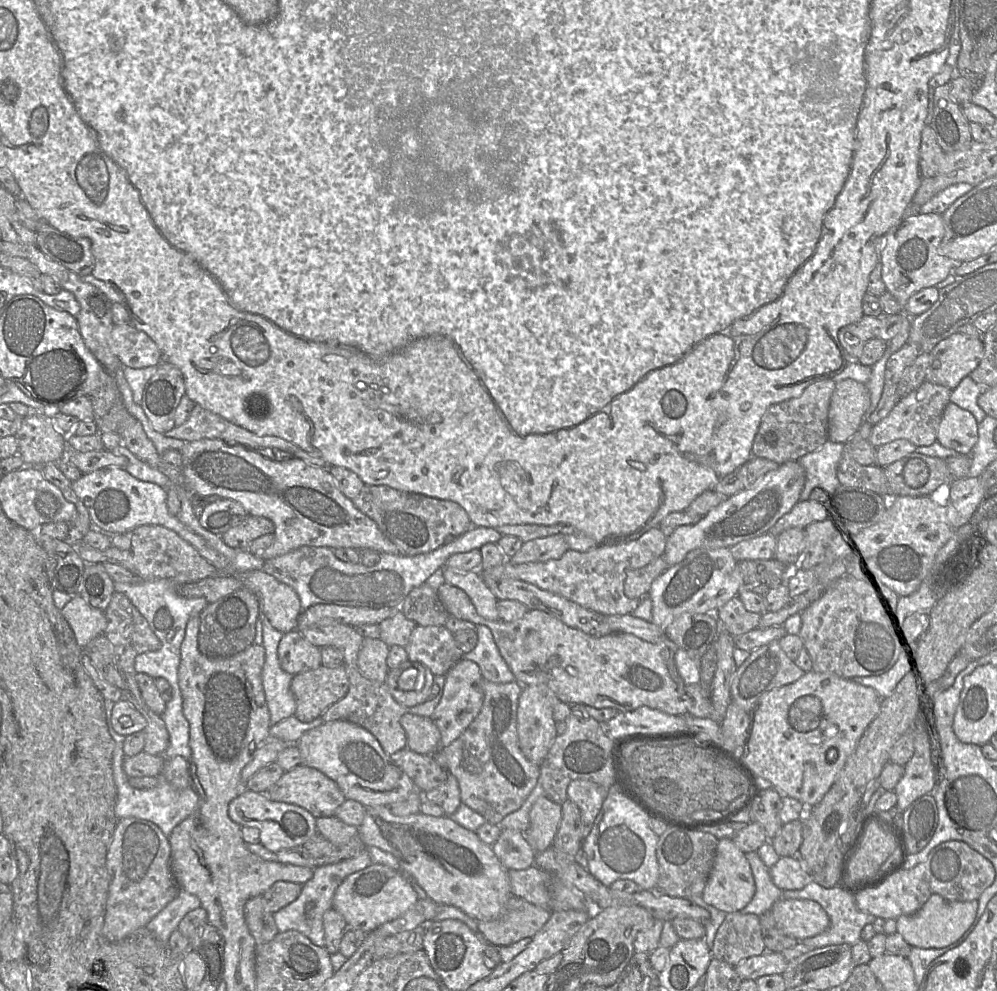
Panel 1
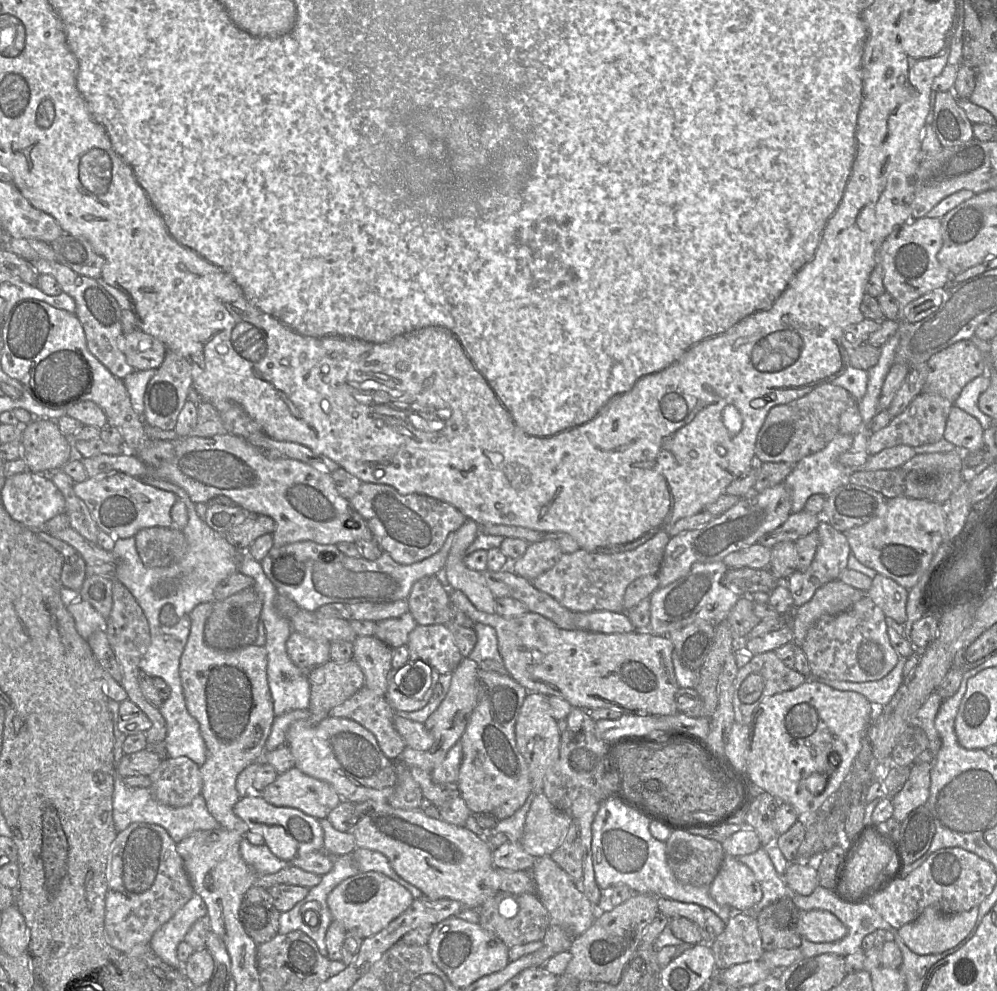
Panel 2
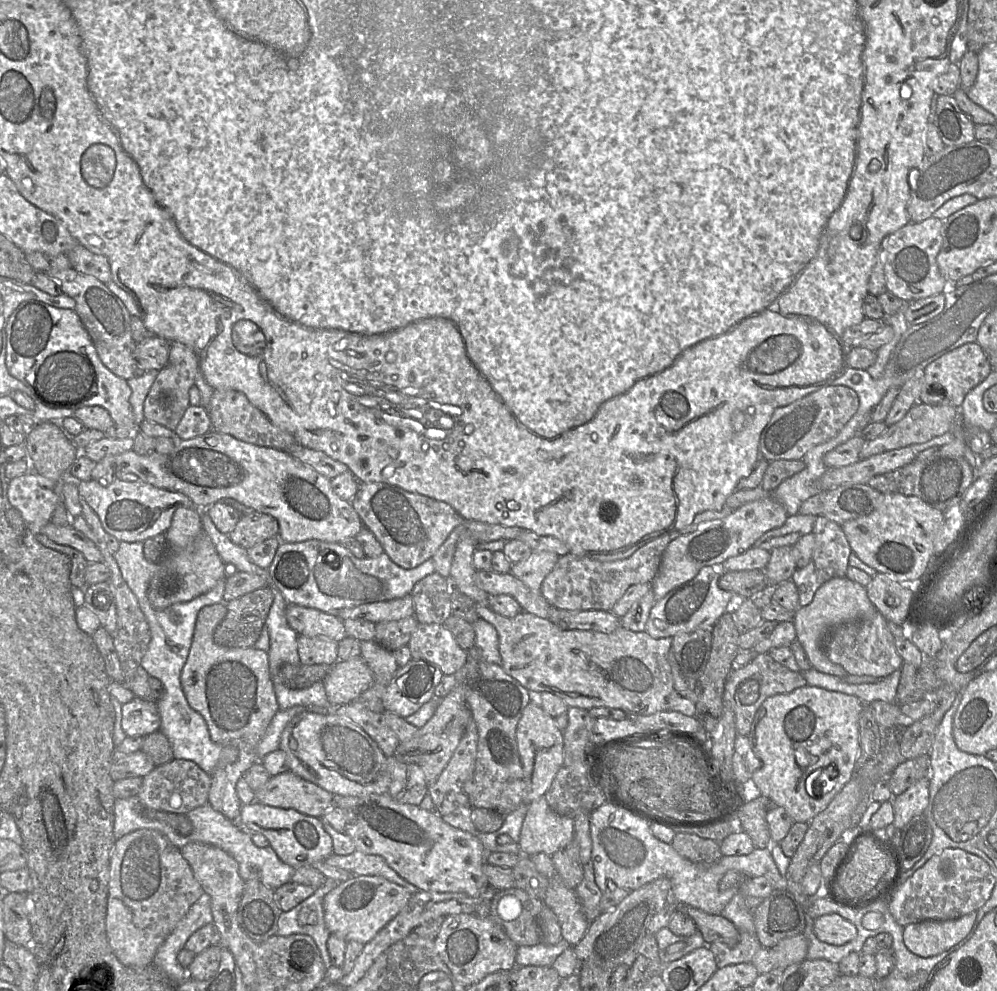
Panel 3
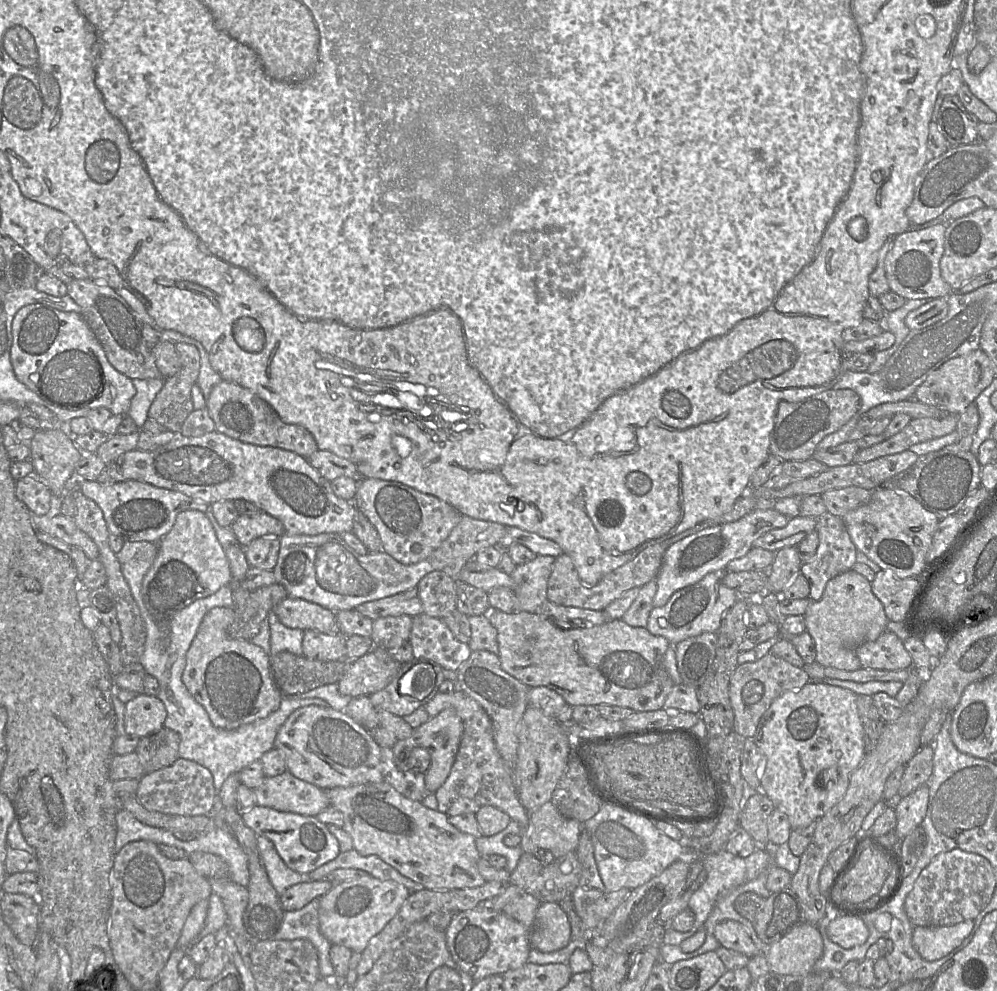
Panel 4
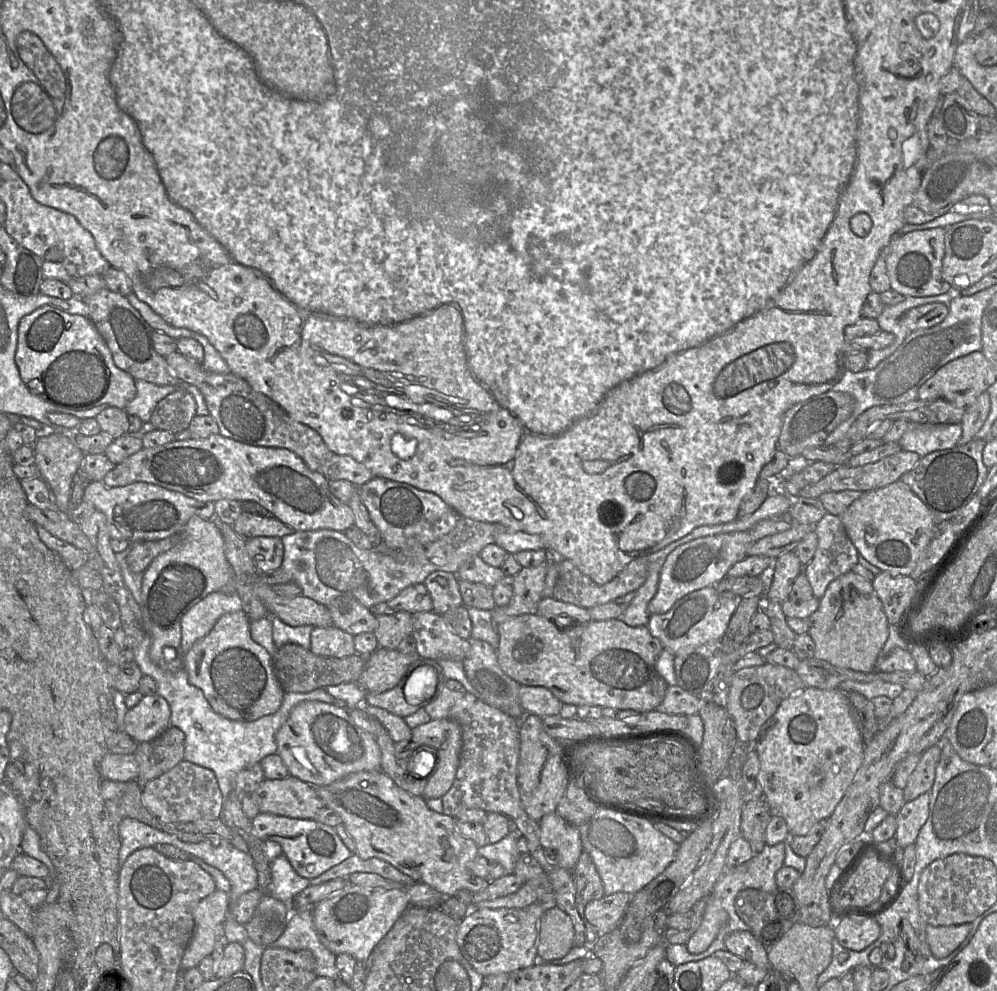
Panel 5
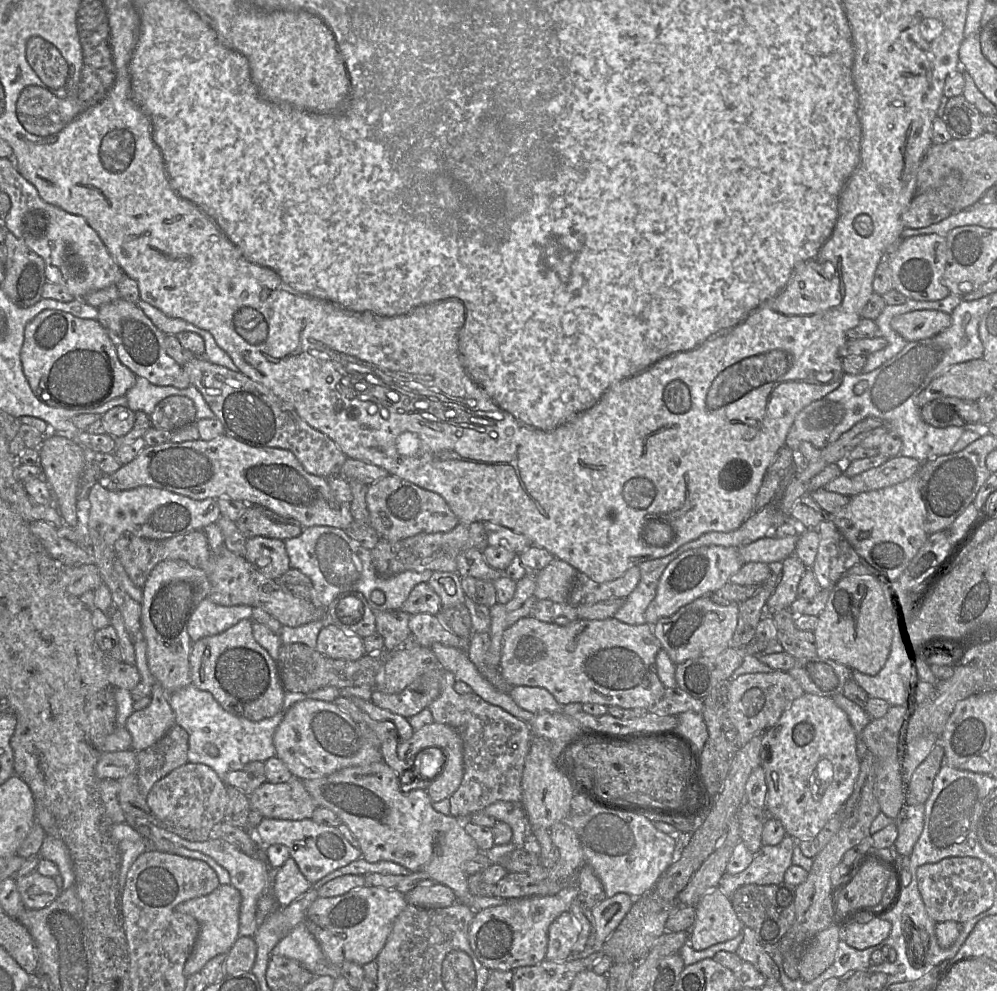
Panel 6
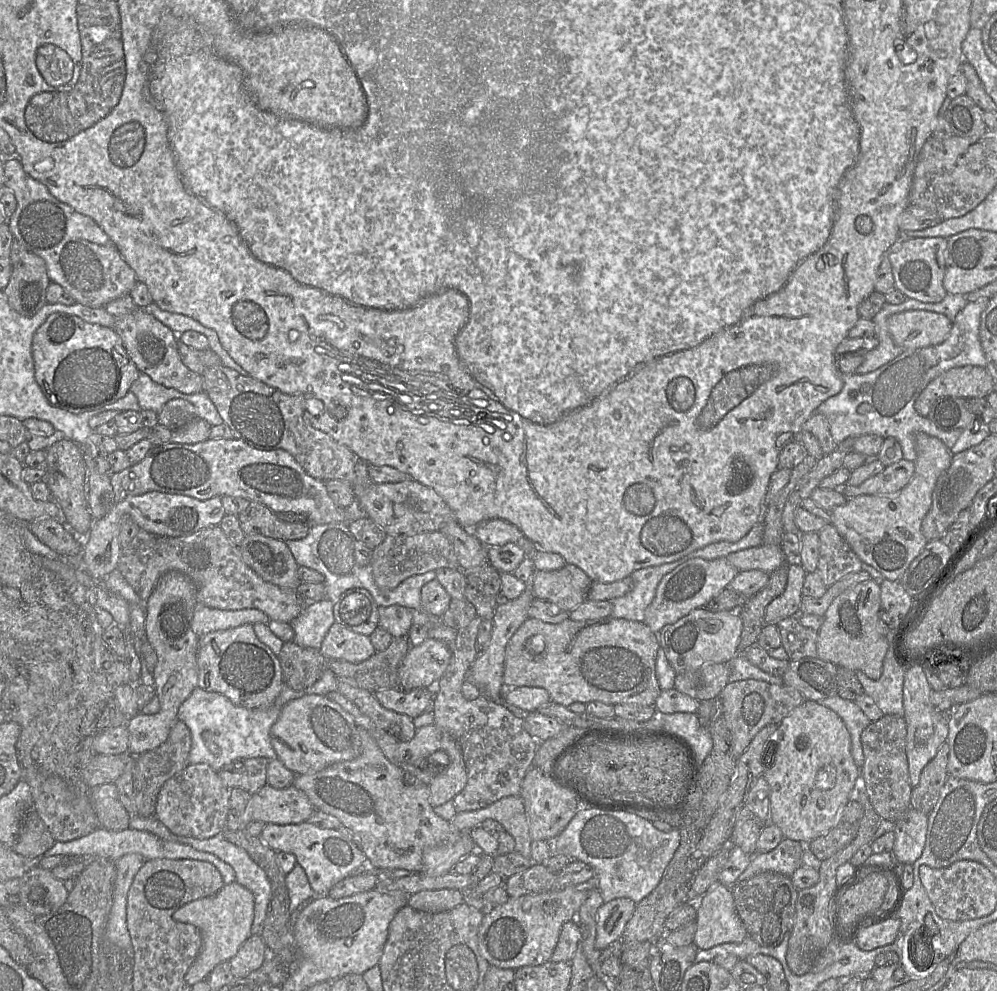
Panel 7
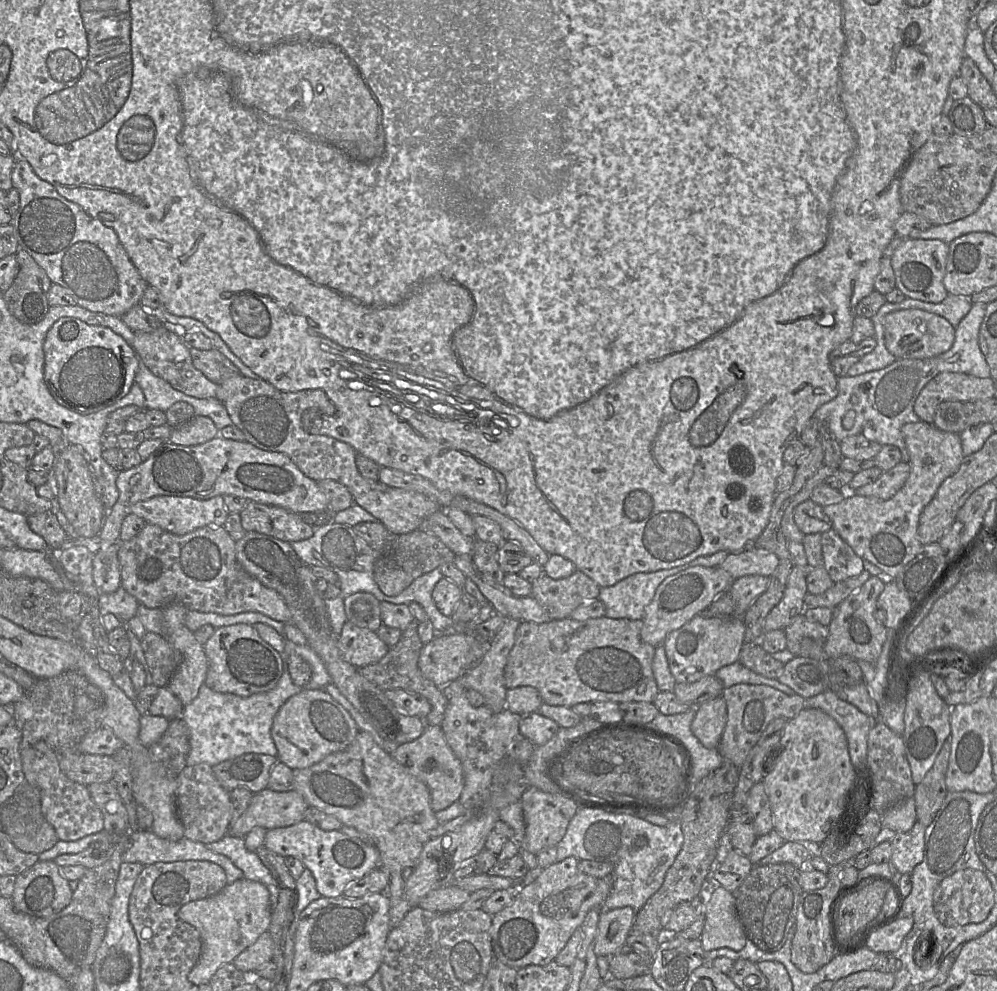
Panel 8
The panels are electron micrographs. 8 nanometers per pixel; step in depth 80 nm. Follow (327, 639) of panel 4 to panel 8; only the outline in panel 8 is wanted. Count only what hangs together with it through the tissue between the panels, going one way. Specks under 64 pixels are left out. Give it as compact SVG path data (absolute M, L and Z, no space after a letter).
M346 622L341 630L338 648L343 659L357 668L379 662L389 651L376 632L350 622Z

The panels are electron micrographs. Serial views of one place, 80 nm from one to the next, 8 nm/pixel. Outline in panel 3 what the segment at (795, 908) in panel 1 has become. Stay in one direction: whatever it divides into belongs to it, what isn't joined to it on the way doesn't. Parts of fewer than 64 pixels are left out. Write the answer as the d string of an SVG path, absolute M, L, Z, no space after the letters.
M839 914L822 915L813 921L816 937L831 945L844 945L857 936L856 927Z

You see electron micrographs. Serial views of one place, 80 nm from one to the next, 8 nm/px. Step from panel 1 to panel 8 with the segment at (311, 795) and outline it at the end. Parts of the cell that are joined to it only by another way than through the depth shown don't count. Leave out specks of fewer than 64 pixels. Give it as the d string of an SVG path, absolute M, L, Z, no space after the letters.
M265 788L253 794L248 808L230 827L229 833L244 838L254 827L269 830L296 824L304 820L308 806L293 788L284 792Z

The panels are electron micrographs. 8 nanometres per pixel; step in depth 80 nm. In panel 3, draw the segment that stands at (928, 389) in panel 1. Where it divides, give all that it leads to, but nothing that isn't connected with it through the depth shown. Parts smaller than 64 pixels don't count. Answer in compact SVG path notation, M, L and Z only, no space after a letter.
M917 402L899 422L889 426L876 439L865 440L859 453L859 459L863 460L886 451L925 443L935 437L942 436L952 429L954 423L958 421L958 416L959 409L952 406L932 406Z

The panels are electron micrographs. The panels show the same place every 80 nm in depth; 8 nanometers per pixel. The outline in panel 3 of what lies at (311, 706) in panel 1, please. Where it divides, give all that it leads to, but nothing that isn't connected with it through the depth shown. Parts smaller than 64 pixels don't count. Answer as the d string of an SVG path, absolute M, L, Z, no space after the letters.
M361 657L338 660L322 680L331 707L348 704L360 697L373 683L373 672Z

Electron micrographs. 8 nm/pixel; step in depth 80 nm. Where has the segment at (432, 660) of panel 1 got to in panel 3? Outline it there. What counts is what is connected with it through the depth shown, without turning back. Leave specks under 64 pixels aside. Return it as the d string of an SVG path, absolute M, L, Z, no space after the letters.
M418 622L407 645L412 659L433 662L444 675L454 675L469 660L468 652L458 645L443 624Z

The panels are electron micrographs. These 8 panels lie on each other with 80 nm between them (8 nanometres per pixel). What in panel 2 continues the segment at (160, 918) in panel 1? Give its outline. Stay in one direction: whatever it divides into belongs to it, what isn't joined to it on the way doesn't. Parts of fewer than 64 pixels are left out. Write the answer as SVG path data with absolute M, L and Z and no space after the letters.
M194 893L192 898L153 934L150 947L165 963L182 969L183 963L177 958L177 947L184 941L191 926L206 915L207 908L203 899Z

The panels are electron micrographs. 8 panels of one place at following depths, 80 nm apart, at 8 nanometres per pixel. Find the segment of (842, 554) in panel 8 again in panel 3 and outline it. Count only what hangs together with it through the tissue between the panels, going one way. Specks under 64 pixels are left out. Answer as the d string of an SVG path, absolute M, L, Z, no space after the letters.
M822 515L817 516L813 533L816 543L812 558L805 567L798 568L791 577L798 589L800 607L811 604L816 591L825 582L832 578L845 576L852 552L841 526Z

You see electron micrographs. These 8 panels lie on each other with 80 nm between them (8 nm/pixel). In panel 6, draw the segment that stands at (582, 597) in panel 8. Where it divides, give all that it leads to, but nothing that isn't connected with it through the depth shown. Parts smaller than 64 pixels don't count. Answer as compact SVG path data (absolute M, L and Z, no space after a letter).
M554 558L543 569L534 572L536 579L535 597L557 603L567 602L578 571L569 563Z

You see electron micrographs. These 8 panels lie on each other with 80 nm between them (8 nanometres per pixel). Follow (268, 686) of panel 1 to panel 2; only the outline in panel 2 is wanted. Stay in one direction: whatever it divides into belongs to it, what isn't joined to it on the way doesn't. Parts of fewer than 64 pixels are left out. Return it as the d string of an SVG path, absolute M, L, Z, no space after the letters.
M245 552L241 556L238 571L253 578L254 584L252 587L263 601L261 620L266 632L264 647L267 650L267 681L273 699L274 714L280 716L292 710L307 709L310 703L310 683L307 678L309 670L302 670L297 667L287 654L286 642L293 628L290 621L280 616L276 610L274 603L278 591L265 575L261 562L253 559Z

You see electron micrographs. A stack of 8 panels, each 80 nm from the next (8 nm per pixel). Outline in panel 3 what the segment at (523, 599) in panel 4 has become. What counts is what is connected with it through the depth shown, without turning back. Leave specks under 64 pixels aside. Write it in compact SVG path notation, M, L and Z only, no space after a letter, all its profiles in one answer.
M532 550L526 559L512 563L510 573L531 590L541 592L543 580L553 569L559 557L554 552Z

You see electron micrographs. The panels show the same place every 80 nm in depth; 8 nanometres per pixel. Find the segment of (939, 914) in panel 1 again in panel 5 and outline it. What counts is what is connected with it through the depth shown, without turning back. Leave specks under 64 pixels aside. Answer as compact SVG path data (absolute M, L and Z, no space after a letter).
M971 923L926 927L926 940L932 955L943 958L961 945L971 930Z

